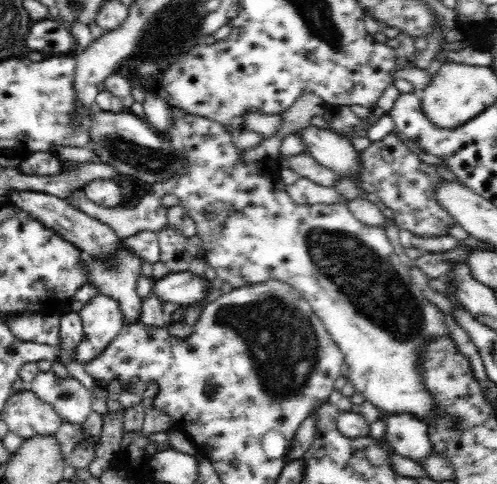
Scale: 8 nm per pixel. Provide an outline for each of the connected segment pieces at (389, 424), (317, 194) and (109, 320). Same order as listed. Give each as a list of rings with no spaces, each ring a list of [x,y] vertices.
[[[392,414],[386,416],[385,421],[384,438],[400,456],[422,462],[435,453],[428,437],[428,425],[422,419],[413,414]]]
[[[300,177],[296,182],[286,187],[290,198],[296,204],[336,204],[346,202],[335,186],[320,186],[312,180]]]
[[[102,294],[92,298],[79,314],[84,336],[72,360],[86,366],[85,362],[96,358],[123,329],[124,314],[119,302]]]

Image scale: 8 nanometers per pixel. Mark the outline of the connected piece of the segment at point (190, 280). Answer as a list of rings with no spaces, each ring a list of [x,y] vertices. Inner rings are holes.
[[[192,272],[169,273],[156,280],[152,291],[161,302],[170,302],[181,306],[196,306],[204,301],[213,290],[212,282]]]

